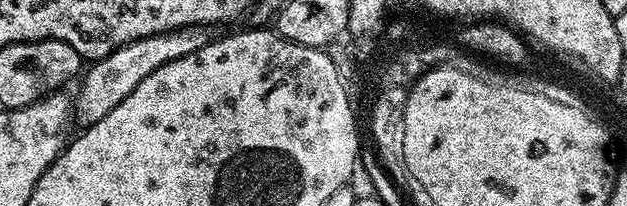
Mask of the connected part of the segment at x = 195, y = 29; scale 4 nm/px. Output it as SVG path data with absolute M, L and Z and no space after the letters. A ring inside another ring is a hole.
M190 25L184 29L171 29L167 33L155 33L152 37L142 37L136 41L117 47L109 55L98 58L94 63L86 66L82 74L83 86L79 89L79 98L73 101L73 117L80 126L86 127L105 119L145 75L153 75L157 67L165 63L173 63L173 59L181 59L185 55L193 55L201 47L205 47L209 40L208 30L201 25Z

